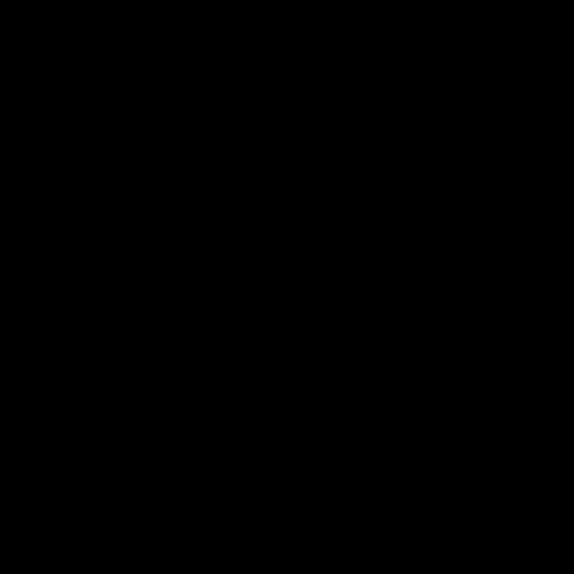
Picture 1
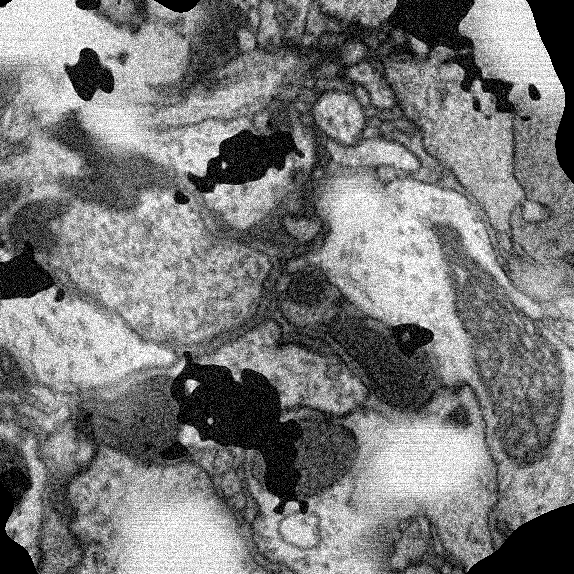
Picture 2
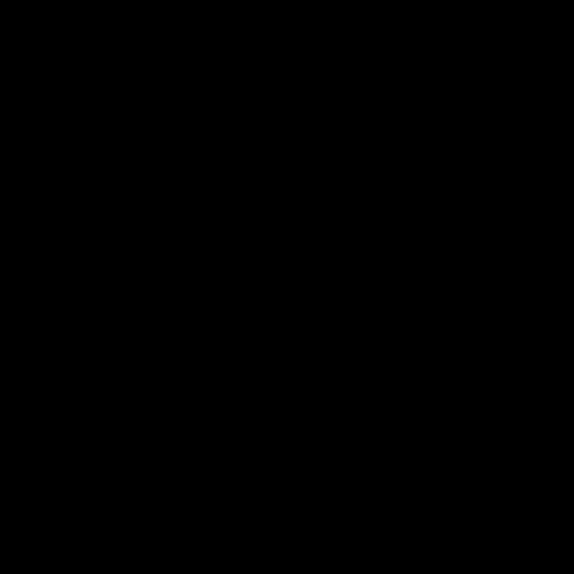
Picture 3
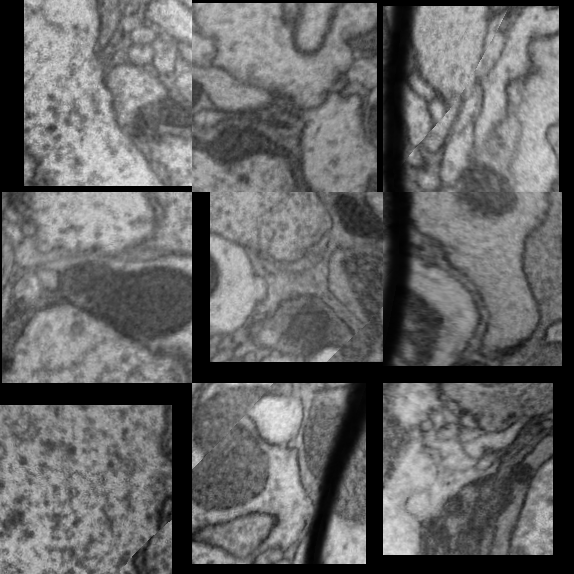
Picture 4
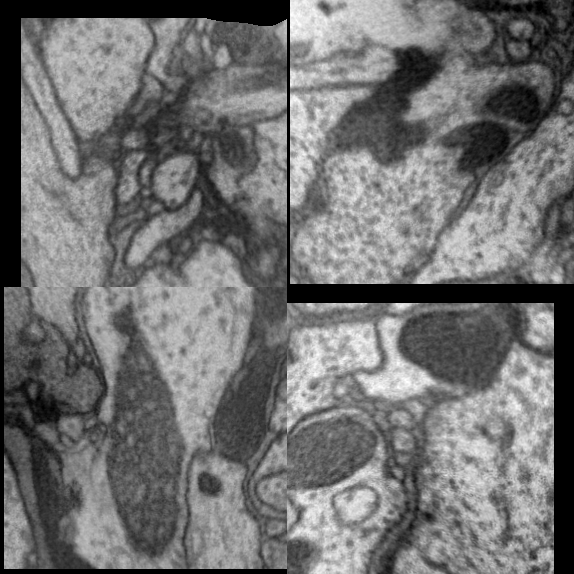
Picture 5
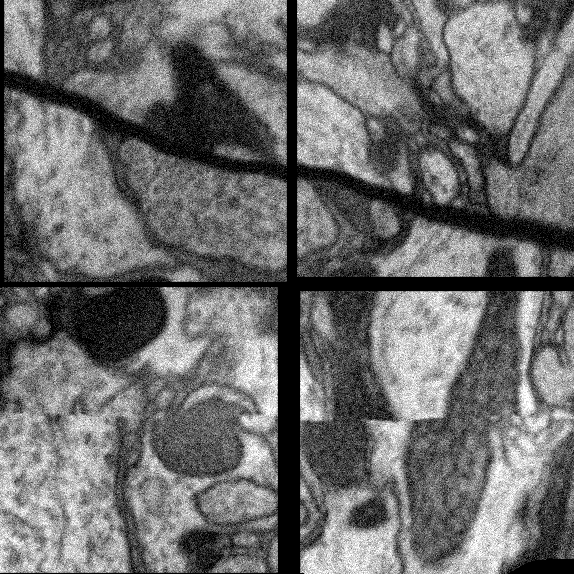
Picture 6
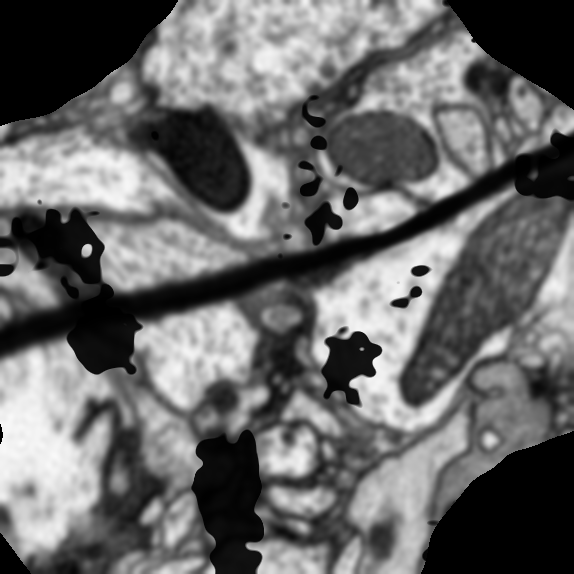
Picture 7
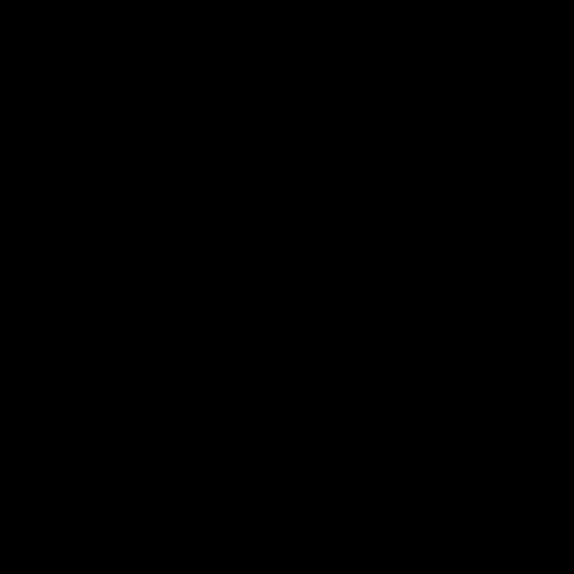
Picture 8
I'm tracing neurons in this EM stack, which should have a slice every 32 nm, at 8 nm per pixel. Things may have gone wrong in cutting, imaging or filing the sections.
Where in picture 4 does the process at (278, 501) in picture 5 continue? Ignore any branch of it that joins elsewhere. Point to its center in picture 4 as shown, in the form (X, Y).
(241, 537)

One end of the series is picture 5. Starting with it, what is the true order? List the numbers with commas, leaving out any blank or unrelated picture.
5, 2, 6, 7, 4

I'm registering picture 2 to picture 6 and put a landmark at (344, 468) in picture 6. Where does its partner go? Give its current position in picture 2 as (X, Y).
(420, 392)

